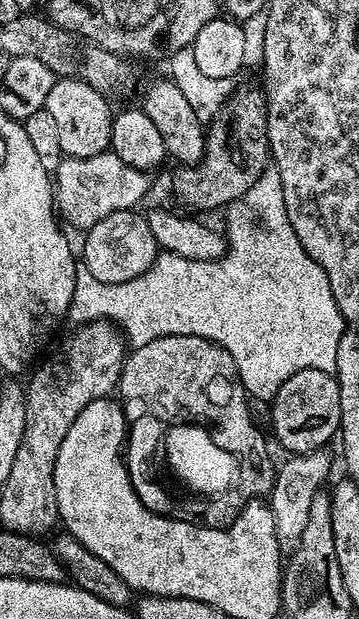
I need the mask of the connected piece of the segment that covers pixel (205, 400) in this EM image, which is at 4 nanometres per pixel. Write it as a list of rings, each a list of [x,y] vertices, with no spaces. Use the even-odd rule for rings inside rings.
[[[160,336],[143,346],[133,347],[126,355],[126,363],[118,377],[116,387],[123,403],[129,402],[159,402],[162,406],[179,406],[187,410],[194,420],[201,420],[209,424],[208,429],[212,440],[234,454],[240,460],[240,470],[246,472],[246,481],[259,483],[260,474],[258,465],[266,466],[270,462],[270,454],[266,451],[266,438],[258,431],[258,426],[250,422],[250,406],[244,384],[240,380],[240,372],[236,368],[236,360],[228,356],[228,352],[220,344],[216,344],[211,338],[200,336]]]

